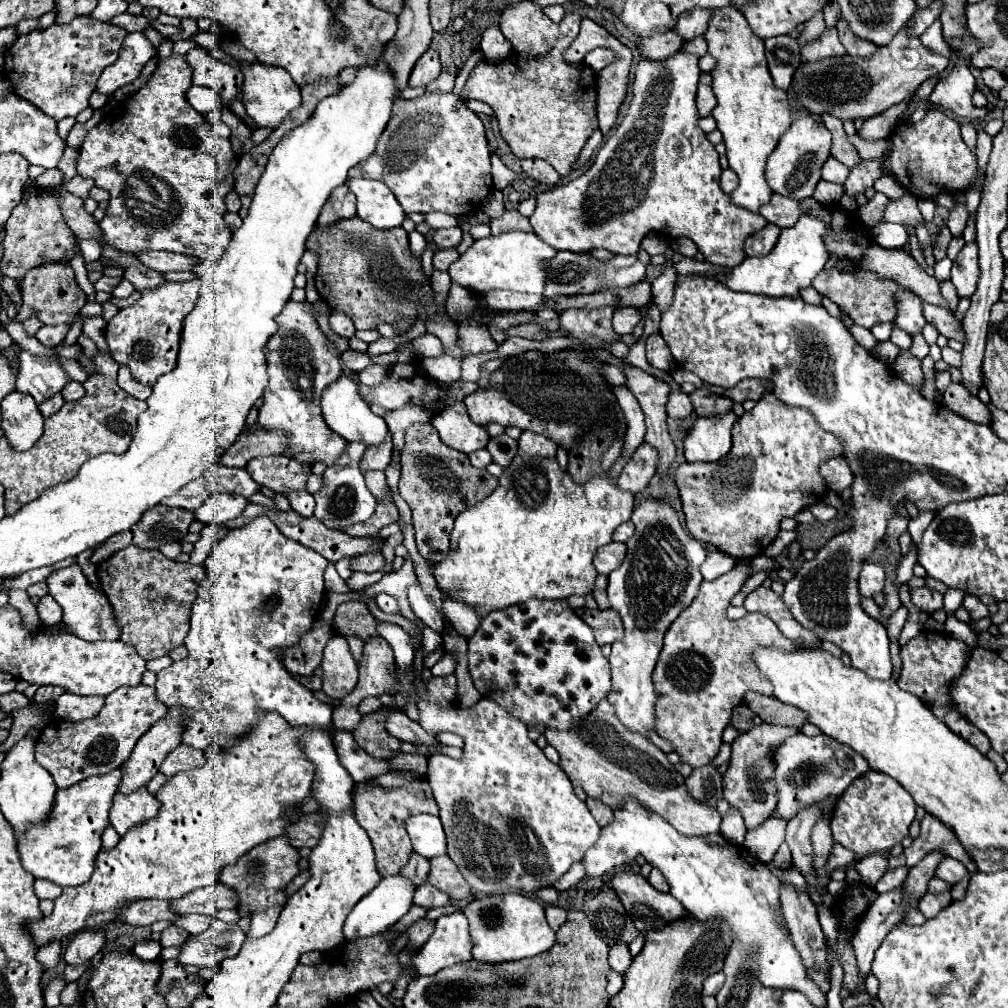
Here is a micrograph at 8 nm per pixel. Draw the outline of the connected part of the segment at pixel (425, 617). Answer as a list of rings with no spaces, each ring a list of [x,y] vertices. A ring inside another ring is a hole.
[[[414,582],[414,584],[408,588],[408,600],[410,600],[410,606],[412,606],[414,614],[416,614],[426,626],[430,626],[432,630],[436,630],[436,632],[442,634],[442,630],[444,630],[442,618],[440,618],[438,610],[434,608],[434,604],[428,600],[428,596],[422,592],[420,584]]]

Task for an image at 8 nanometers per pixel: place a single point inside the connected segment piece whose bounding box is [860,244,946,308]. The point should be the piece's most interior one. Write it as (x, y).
(897, 265)

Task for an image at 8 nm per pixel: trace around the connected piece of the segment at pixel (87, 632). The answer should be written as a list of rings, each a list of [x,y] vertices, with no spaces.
[[[78,564],[56,570],[54,574],[48,576],[48,588],[50,588],[50,596],[54,596],[54,600],[62,606],[64,610],[64,626],[68,628],[70,634],[94,642],[94,640],[118,640],[122,630],[116,624],[112,606],[108,602],[108,598],[104,596],[102,590],[94,590],[90,586],[90,582],[86,580],[82,568]]]

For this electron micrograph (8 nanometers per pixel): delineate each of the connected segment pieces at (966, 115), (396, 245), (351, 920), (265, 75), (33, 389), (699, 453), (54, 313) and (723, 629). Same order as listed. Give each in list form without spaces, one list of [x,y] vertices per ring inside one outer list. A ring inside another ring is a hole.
[[[956,64],[948,78],[940,78],[930,94],[930,104],[944,108],[964,120],[980,120],[988,110],[976,108],[972,104],[972,94],[976,90],[974,76],[966,64]]]
[[[354,216],[350,220],[338,220],[336,224],[330,224],[326,228],[320,228],[316,224],[316,228],[310,232],[306,240],[306,248],[318,254],[318,270],[314,278],[318,294],[334,312],[342,312],[350,316],[356,330],[376,330],[380,322],[394,324],[394,322],[408,320],[414,324],[420,318],[430,322],[438,318],[440,308],[444,316],[450,318],[446,314],[446,302],[444,304],[436,302],[430,278],[424,274],[420,258],[412,256],[410,246],[408,246],[408,232],[404,228],[378,230],[370,226],[368,222],[360,220],[358,216]]]
[[[396,874],[396,876],[384,876],[378,886],[366,894],[356,906],[354,910],[348,914],[346,922],[344,922],[344,938],[346,940],[356,940],[356,938],[368,938],[368,936],[376,936],[382,934],[386,928],[390,928],[392,924],[396,924],[412,906],[412,894],[414,894],[414,886],[408,878]]]
[[[256,60],[256,62],[242,62],[240,70],[244,74],[242,104],[246,106],[248,116],[252,116],[258,126],[276,128],[288,116],[288,112],[300,106],[300,88],[294,84],[290,74],[282,66],[262,64]]]
[[[22,350],[18,368],[16,390],[30,394],[36,404],[42,404],[56,392],[62,392],[64,384],[70,382],[70,376],[56,358],[40,358]]]
[[[734,412],[722,416],[696,418],[684,438],[684,456],[688,462],[716,462],[732,448],[732,424],[738,420]]]
[[[50,262],[50,264],[36,266],[24,274],[20,284],[24,288],[22,294],[24,304],[20,314],[14,318],[16,322],[22,322],[34,314],[36,318],[40,318],[42,324],[72,324],[80,308],[86,304],[86,294],[78,286],[74,278],[74,270],[68,262]]]
[[[736,564],[724,576],[702,582],[692,604],[672,622],[664,636],[664,648],[658,656],[652,682],[658,694],[656,700],[656,732],[660,738],[668,740],[680,762],[700,768],[712,762],[722,746],[722,730],[732,718],[732,710],[742,704],[746,692],[756,690],[768,694],[772,686],[766,676],[760,674],[752,652],[758,646],[772,646],[780,650],[800,650],[800,648],[822,648],[820,644],[804,646],[798,640],[786,638],[776,624],[760,614],[752,612],[740,620],[728,620],[726,608],[730,598],[740,592],[744,580],[748,578],[750,566]]]

